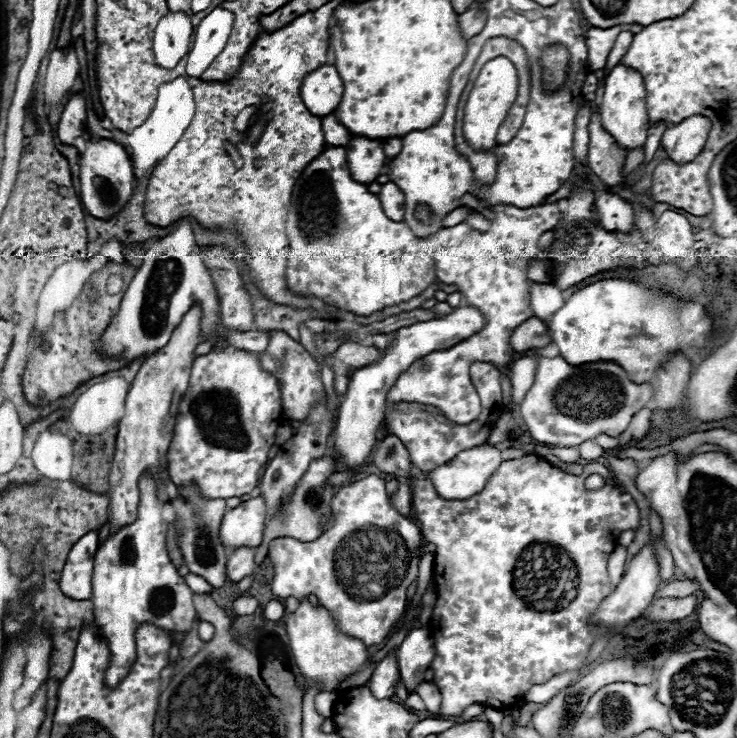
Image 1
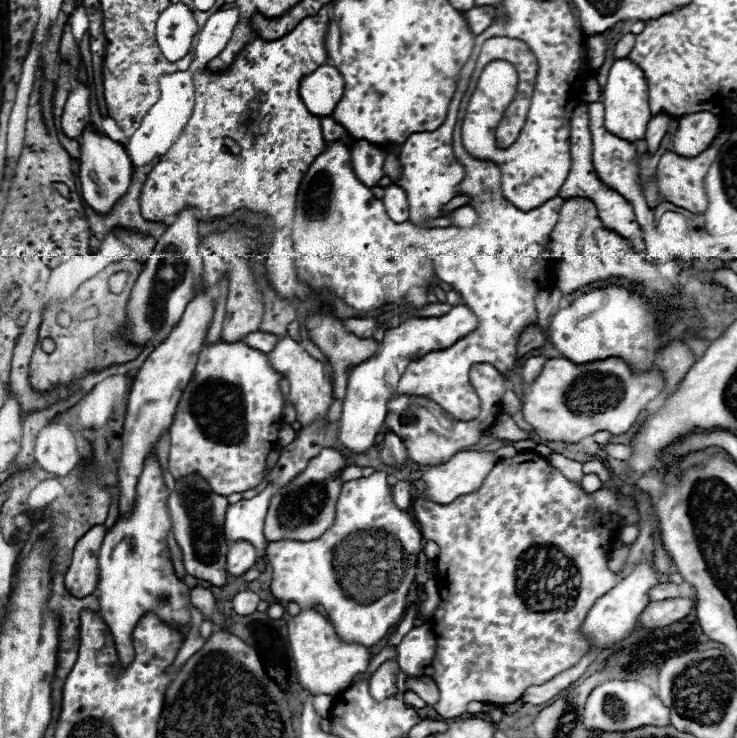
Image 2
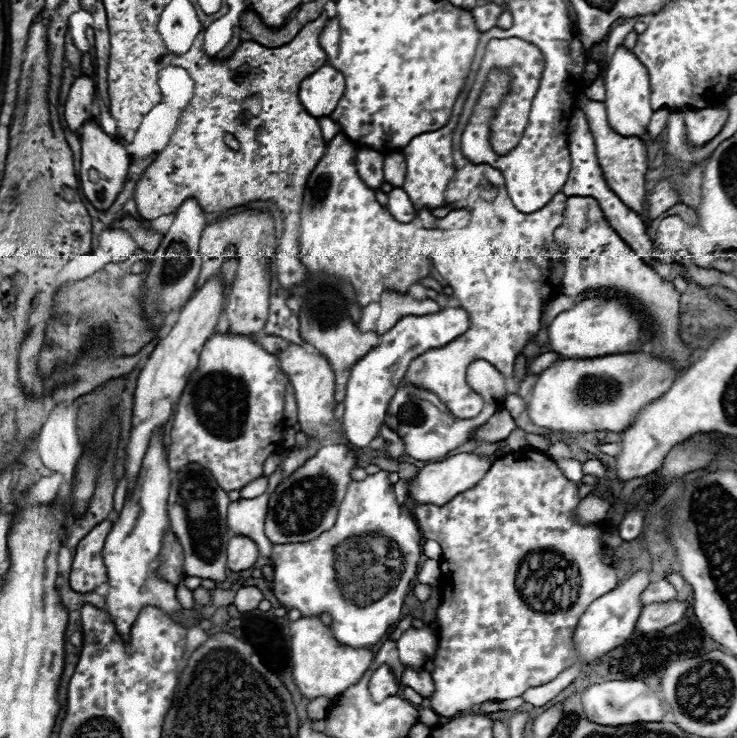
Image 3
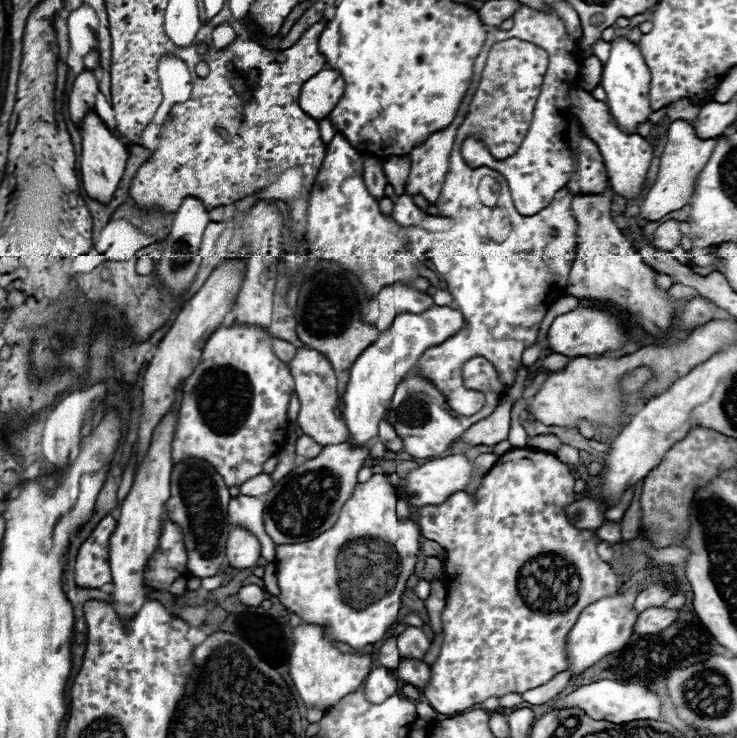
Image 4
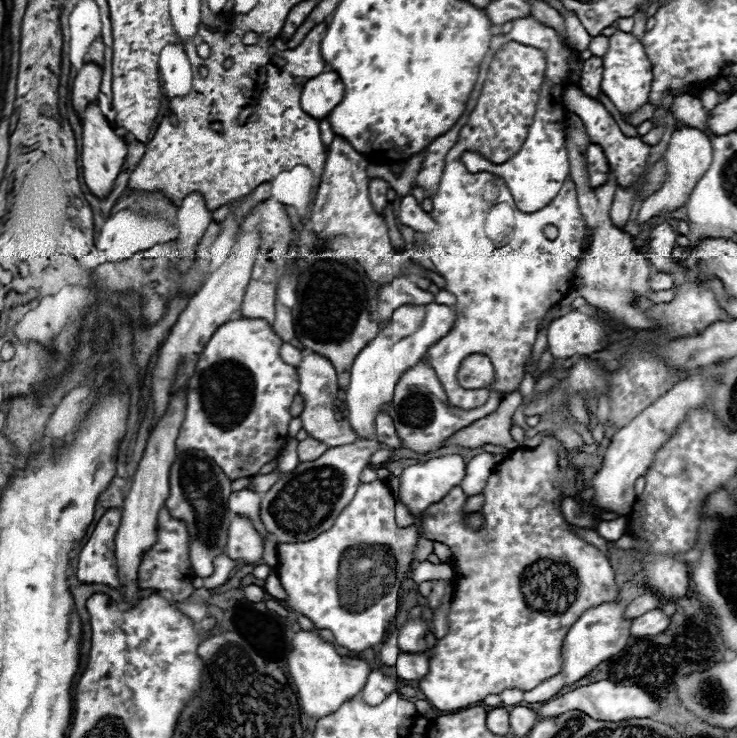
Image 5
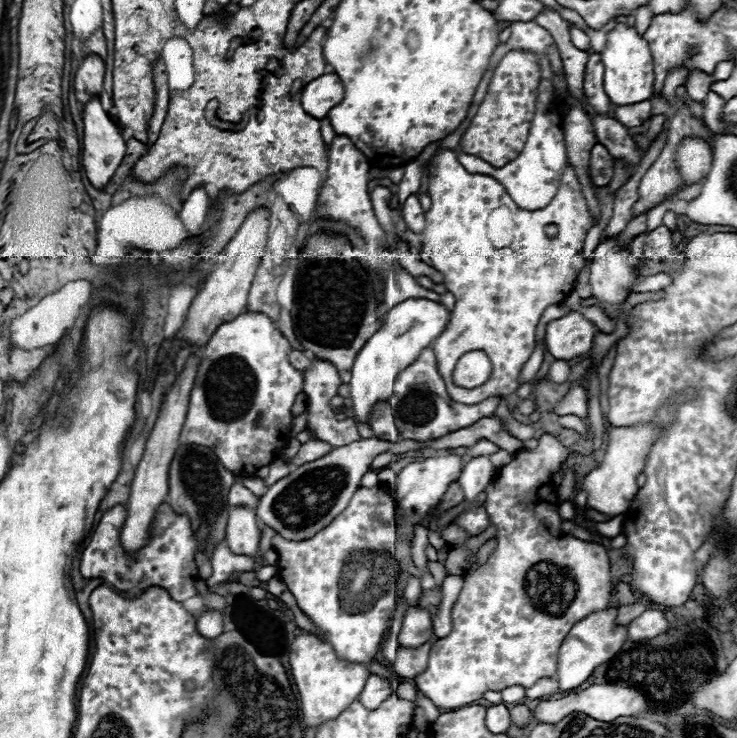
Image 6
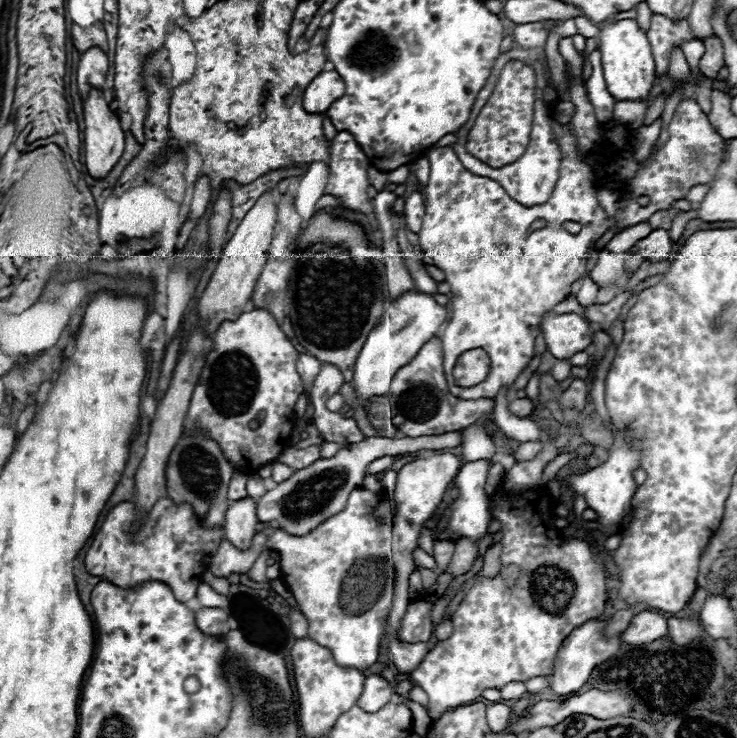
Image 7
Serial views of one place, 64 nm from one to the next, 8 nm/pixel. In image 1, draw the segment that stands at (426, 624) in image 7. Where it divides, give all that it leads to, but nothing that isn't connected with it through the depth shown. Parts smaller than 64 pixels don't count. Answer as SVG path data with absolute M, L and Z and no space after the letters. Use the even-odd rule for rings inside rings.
M414 628L408 632L404 642L396 648L400 676L412 694L414 688L424 682L424 672L434 660L434 640L428 628Z

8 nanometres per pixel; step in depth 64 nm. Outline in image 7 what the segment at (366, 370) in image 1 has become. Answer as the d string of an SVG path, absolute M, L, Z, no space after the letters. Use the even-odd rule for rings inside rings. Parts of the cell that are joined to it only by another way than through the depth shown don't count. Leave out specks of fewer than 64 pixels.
M406 292L394 302L390 302L390 306L380 318L380 324L372 328L372 332L368 334L354 364L352 386L356 390L360 404L364 404L364 400L370 396L388 394L394 374L402 366L406 366L432 336L440 332L440 326L446 322L446 318L448 318L448 310L440 306L434 300L434 296L424 292Z

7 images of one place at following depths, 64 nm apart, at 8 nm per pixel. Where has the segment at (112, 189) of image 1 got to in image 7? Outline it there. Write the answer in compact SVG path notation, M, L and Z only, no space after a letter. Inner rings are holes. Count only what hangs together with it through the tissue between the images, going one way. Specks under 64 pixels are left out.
M90 88L88 98L84 100L84 152L86 168L94 178L104 178L124 152L124 130L120 126L120 120L104 100L104 92L98 88Z

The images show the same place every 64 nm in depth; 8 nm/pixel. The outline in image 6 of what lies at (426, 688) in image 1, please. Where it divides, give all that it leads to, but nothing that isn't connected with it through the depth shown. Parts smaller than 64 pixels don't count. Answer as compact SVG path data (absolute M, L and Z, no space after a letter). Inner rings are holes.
M430 642L418 646L418 648L404 648L398 646L396 650L396 660L394 660L394 672L402 678L414 678L420 672L424 672L426 662L428 662L428 654L430 654Z

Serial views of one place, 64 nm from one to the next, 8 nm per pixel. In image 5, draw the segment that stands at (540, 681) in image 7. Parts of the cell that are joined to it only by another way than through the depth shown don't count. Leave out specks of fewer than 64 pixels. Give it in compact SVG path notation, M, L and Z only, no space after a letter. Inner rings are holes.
M556 674L544 682L540 682L536 688L524 692L524 700L526 702L546 702L550 700L556 692L560 692L564 688L564 678L562 674Z

